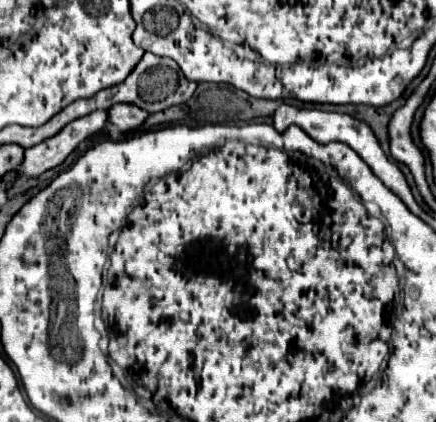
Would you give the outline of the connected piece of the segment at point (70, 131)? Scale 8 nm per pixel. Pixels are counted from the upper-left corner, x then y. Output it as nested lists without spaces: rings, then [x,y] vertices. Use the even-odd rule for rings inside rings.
[[[97,110],[91,112],[87,116],[83,116],[81,120],[73,120],[69,122],[63,132],[59,132],[57,136],[29,148],[25,152],[25,158],[17,170],[17,176],[21,178],[37,178],[43,172],[63,164],[63,160],[89,136],[97,134],[99,130],[103,130],[107,124],[107,112],[105,110]]]

